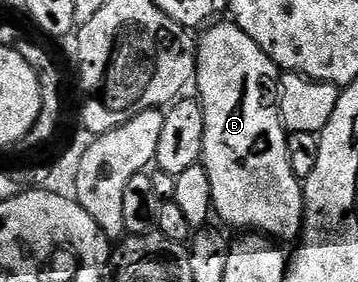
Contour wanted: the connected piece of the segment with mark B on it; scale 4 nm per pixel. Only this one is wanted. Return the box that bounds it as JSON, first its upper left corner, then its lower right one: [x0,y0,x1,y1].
[196,22,306,238]

